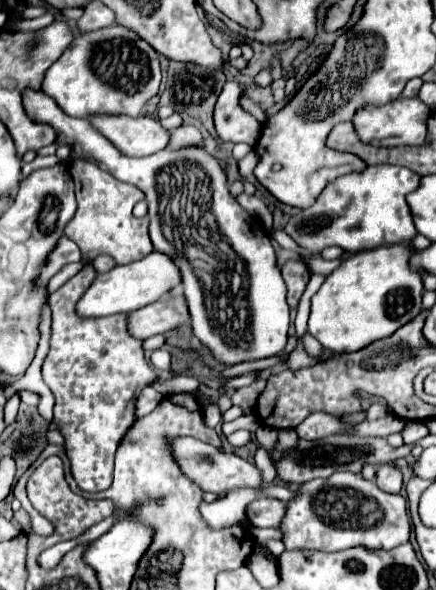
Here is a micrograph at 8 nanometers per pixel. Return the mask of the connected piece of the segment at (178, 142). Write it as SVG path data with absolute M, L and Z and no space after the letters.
M181 125L180 127L170 130L170 149L184 149L188 145L200 145L204 147L202 133L194 126Z

